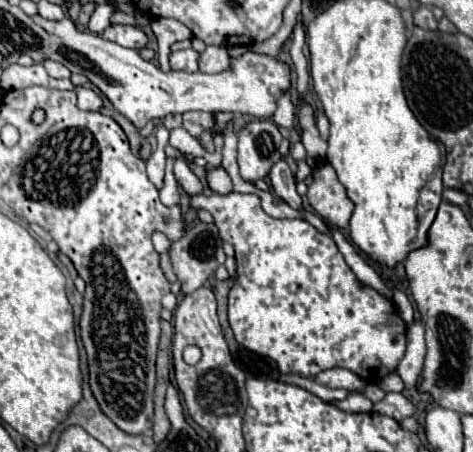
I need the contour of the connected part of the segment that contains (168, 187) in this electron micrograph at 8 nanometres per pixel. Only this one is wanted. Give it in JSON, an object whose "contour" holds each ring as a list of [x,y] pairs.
{"contour":[[[168,158],[168,162],[166,162],[166,176],[164,176],[164,188],[160,190],[160,200],[162,200],[164,204],[168,204],[168,206],[180,204],[178,182],[176,182],[176,178],[174,178],[172,164],[174,164],[174,158]]]}

